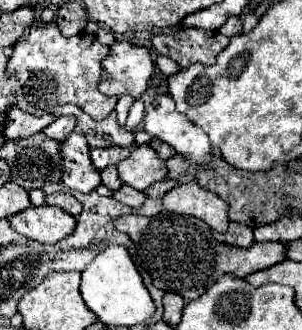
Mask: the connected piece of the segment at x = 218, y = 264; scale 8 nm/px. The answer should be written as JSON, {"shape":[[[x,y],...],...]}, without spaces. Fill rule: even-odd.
{"shape":[[[159,212],[149,218],[135,214],[119,216],[119,220],[115,220],[115,228],[125,232],[135,244],[141,266],[149,272],[153,286],[161,288],[163,292],[175,292],[187,302],[199,298],[221,276],[233,274],[237,278],[245,278],[247,274],[281,262],[285,252],[283,244],[279,242],[255,242],[251,248],[221,244],[211,236],[211,230],[203,220],[169,212]]]}

